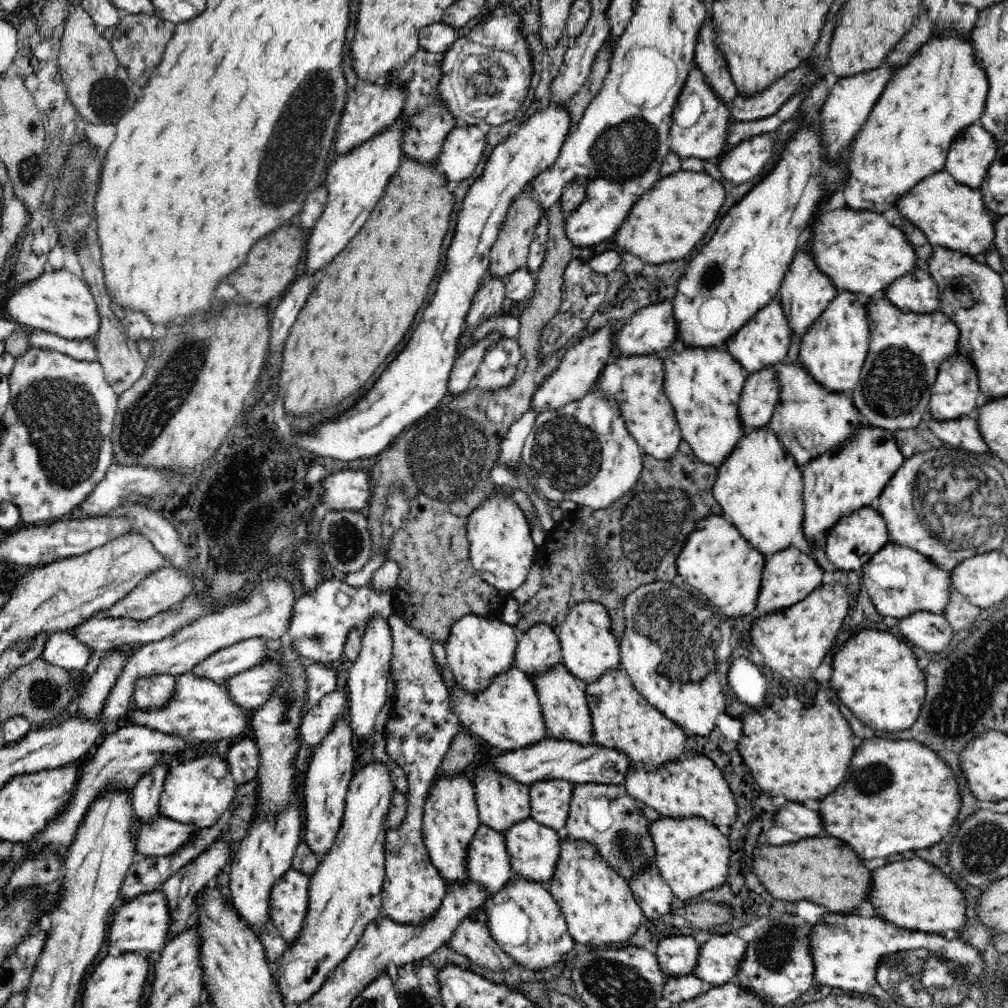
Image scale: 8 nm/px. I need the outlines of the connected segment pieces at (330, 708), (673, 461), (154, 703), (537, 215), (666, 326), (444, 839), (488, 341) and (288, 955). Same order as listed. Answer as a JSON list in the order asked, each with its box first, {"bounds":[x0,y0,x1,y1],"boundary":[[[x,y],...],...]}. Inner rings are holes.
[{"bounds":[299,690,349,748],"boundary":[[[343,690],[326,694],[303,716],[299,732],[303,741],[311,748],[318,746],[330,732],[330,728],[334,728],[334,724],[346,713],[349,699],[345,693]]]},{"bounds":[515,440,721,643],"boundary":[[[682,440],[674,456],[668,460],[644,454],[638,482],[614,504],[598,511],[578,506],[574,511],[565,513],[557,525],[548,526],[539,554],[541,588],[521,606],[521,619],[515,624],[518,630],[526,633],[540,623],[556,629],[575,604],[592,601],[606,606],[614,637],[620,643],[625,632],[625,617],[622,610],[616,612],[616,606],[620,606],[622,600],[643,584],[674,580],[676,558],[696,522],[710,514],[721,514],[720,505],[712,492],[716,472],[714,465],[698,460],[692,447]],[[594,552],[608,554],[612,558],[610,568],[605,572],[605,578],[608,578],[606,584],[612,586],[610,594],[602,594],[593,583],[602,579],[602,575],[592,573],[588,565],[588,558]]]},{"bounds":[132,674,177,711],"boundary":[[[170,674],[142,678],[134,684],[132,708],[142,711],[160,709],[175,694],[176,680],[177,676]]]},{"bounds":[488,182,546,278],"boundary":[[[530,182],[525,192],[516,196],[516,200],[510,204],[510,211],[490,251],[488,273],[493,274],[496,278],[505,278],[510,276],[512,272],[516,272],[518,268],[526,267],[526,258],[528,256],[530,242],[533,240],[534,231],[538,227],[538,222],[546,214],[533,195],[534,189],[532,189],[532,182]]]},{"bounds":[613,301,677,356],"boundary":[[[672,301],[639,308],[616,332],[613,343],[618,356],[655,354],[677,338]]]},{"bounds":[423,772,481,884],"boundary":[[[465,772],[452,777],[435,778],[424,802],[423,837],[432,864],[447,884],[467,882],[466,852],[481,821],[472,779]]]},{"bounds":[446,333,503,395],"boundary":[[[488,333],[475,345],[463,349],[454,361],[450,376],[448,376],[446,394],[455,395],[470,389],[474,374],[476,374],[476,370],[484,358],[488,346],[496,344],[503,337],[500,333]]]},{"bounds":[273,759,395,1006],"boundary":[[[374,759],[368,766],[361,768],[350,781],[345,798],[345,812],[342,826],[332,848],[319,858],[317,869],[309,876],[308,913],[302,924],[300,936],[283,952],[281,959],[273,966],[273,975],[278,983],[284,1006],[303,1003],[324,984],[326,977],[340,964],[358,944],[367,924],[379,918],[382,906],[382,887],[386,856],[386,814],[392,802],[395,786],[384,762]]]}]

